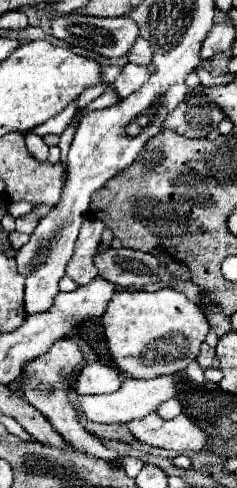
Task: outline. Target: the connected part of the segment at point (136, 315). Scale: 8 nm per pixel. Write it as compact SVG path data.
M170 287L156 291L156 293L150 293L150 291L114 293L106 313L102 315L102 325L104 325L108 351L112 355L114 365L134 379L154 379L160 375L184 371L198 357L198 349L200 349L208 329L210 329L208 319L204 317L202 309L196 303L188 301L184 297L184 293L178 293Z

